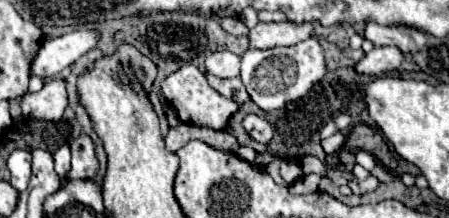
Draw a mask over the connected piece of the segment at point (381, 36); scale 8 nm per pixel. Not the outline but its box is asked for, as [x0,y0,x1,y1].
[364,21,428,55]

